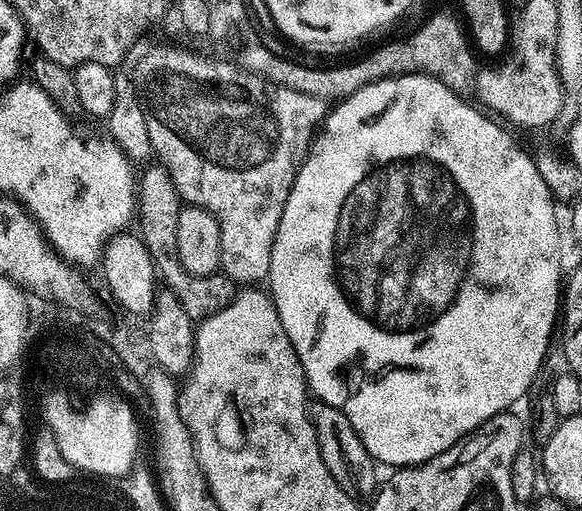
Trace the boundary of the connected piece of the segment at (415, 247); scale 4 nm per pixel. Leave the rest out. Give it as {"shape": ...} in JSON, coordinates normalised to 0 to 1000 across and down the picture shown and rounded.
{"shape":[[[684,145],[677,153],[658,153],[648,160],[629,164],[615,180],[608,180],[600,192],[579,198],[577,207],[562,217],[560,229],[548,249],[546,260],[536,272],[536,284],[529,288],[529,303],[515,323],[505,360],[498,368],[498,384],[491,391],[491,407],[485,407],[485,431],[478,438],[478,454],[471,462],[471,485],[464,501],[464,532],[459,558],[467,558],[464,581],[474,599],[478,618],[485,626],[485,642],[491,642],[491,658],[498,658],[498,673],[505,673],[505,689],[522,722],[522,738],[529,742],[529,761],[548,785],[560,793],[570,793],[584,800],[608,834],[608,843],[622,861],[622,869],[634,881],[634,890],[648,906],[662,904],[667,916],[692,916],[715,912],[720,904],[739,900],[766,877],[773,877],[784,865],[794,863],[802,849],[820,841],[835,822],[842,822],[851,810],[863,810],[881,800],[880,795],[912,755],[923,746],[928,720],[943,693],[948,669],[948,644],[957,644],[959,616],[966,607],[966,536],[962,544],[962,442],[955,436],[957,397],[948,380],[938,368],[931,344],[924,337],[916,303],[905,301],[869,256],[857,237],[847,235],[830,213],[809,207],[796,200],[785,178],[766,172],[751,153],[737,145]]]}

